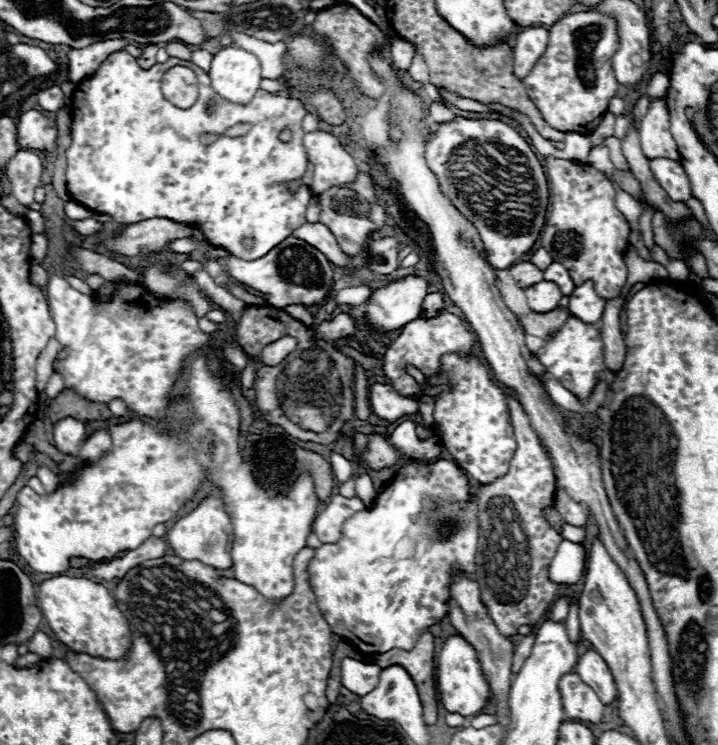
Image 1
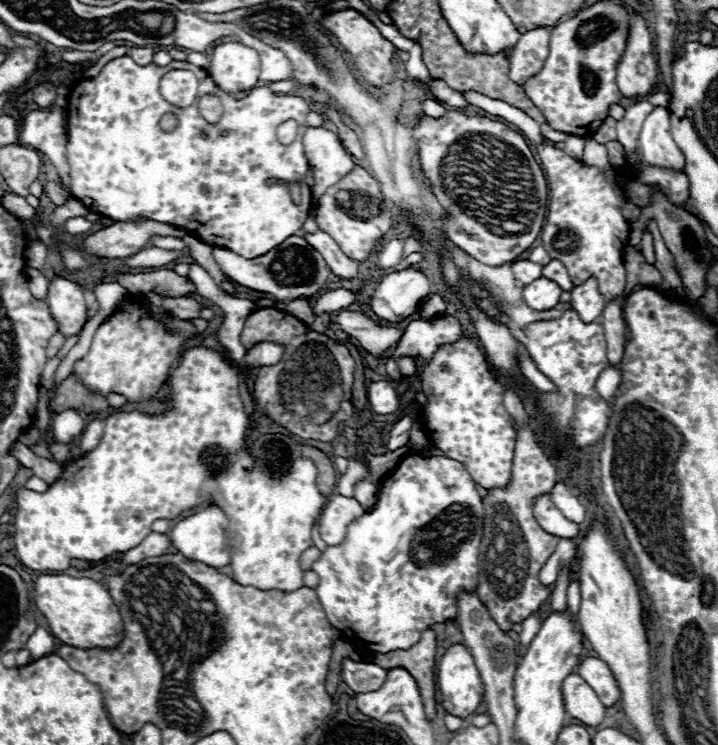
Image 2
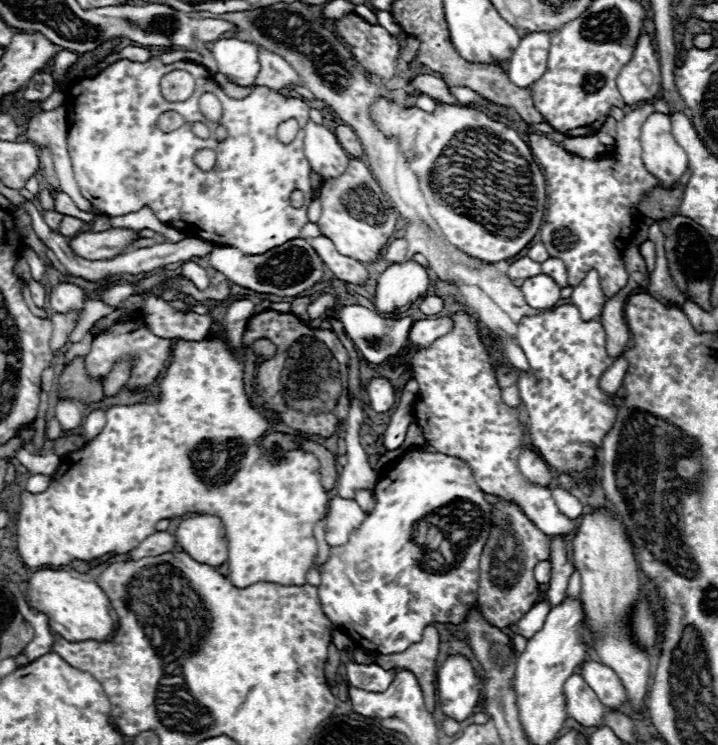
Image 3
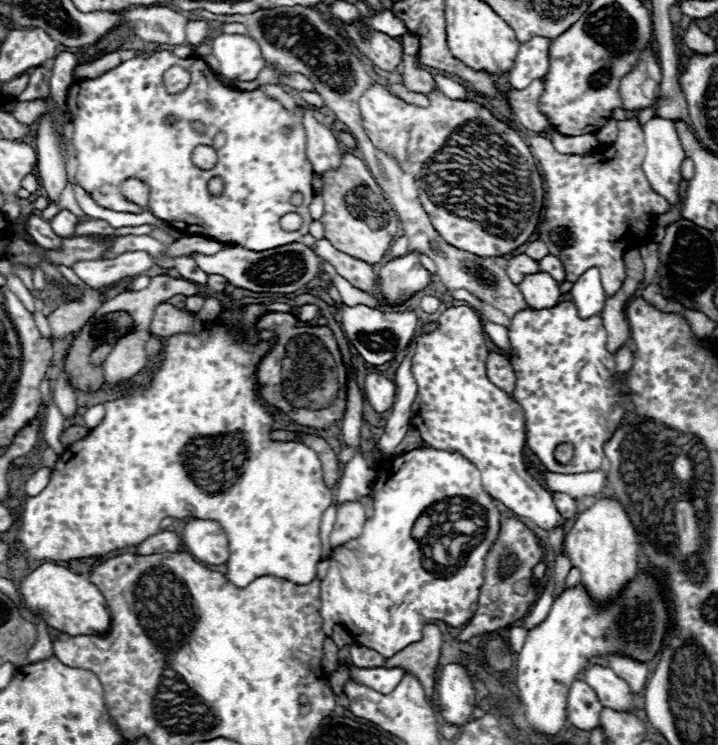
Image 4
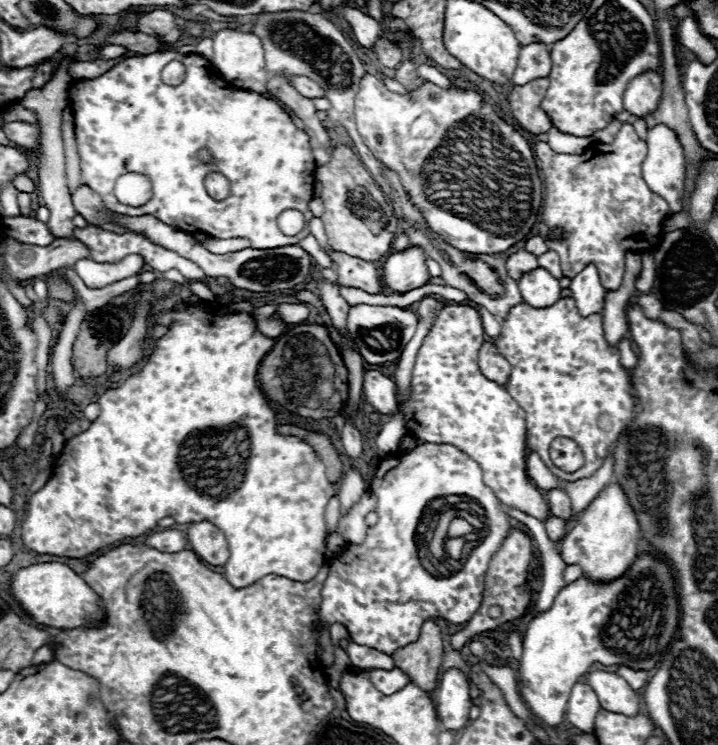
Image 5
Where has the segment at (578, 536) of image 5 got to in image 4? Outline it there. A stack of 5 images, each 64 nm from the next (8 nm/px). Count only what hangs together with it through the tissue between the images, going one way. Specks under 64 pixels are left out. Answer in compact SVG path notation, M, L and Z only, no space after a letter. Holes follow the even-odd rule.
M616 496L600 498L582 514L578 514L574 526L564 538L564 552L572 566L582 572L582 584L594 600L606 600L618 594L618 590L636 576L638 534Z

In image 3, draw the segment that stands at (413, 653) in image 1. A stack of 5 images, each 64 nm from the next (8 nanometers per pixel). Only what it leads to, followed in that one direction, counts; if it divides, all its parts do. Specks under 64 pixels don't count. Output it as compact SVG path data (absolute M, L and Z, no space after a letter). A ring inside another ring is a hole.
M426 626L420 642L410 644L410 648L406 648L404 652L398 652L398 654L388 654L388 656L378 654L378 660L376 660L376 664L386 670L390 670L390 668L410 670L418 678L426 708L430 712L434 712L434 704L436 704L434 682L436 682L438 648L440 648L438 630L434 626Z

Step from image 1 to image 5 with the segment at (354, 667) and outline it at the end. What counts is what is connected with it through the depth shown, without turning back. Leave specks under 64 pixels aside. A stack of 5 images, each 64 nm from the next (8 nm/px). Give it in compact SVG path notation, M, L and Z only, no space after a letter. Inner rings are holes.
M394 668L394 670L374 670L370 674L370 680L386 696L390 696L394 692L400 692L406 684L410 684L410 678L400 668Z

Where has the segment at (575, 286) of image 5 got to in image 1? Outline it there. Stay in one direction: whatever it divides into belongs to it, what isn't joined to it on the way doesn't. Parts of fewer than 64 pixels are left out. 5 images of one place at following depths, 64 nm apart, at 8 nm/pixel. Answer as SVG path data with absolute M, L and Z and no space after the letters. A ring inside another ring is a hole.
M588 280L588 282L574 288L574 292L570 294L568 310L574 316L578 316L582 322L594 324L594 322L600 320L600 316L604 312L604 306L606 306L606 300L596 294L594 282Z

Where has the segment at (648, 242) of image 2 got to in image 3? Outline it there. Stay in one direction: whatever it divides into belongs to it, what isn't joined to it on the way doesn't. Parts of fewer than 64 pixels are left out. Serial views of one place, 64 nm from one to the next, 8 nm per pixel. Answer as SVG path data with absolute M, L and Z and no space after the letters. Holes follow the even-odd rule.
M650 240L642 242L642 244L640 244L640 254L642 254L644 262L646 262L648 274L652 274L652 270L654 270L654 264L656 264L656 248L654 248L654 244L652 244Z

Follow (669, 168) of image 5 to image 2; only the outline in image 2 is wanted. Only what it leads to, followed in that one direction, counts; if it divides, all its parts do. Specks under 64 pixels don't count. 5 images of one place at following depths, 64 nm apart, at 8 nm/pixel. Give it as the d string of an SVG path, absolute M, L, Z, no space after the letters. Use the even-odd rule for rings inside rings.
M656 106L644 120L640 138L638 138L642 160L648 166L672 168L676 172L684 172L686 158L682 150L670 136L670 112L666 108Z

